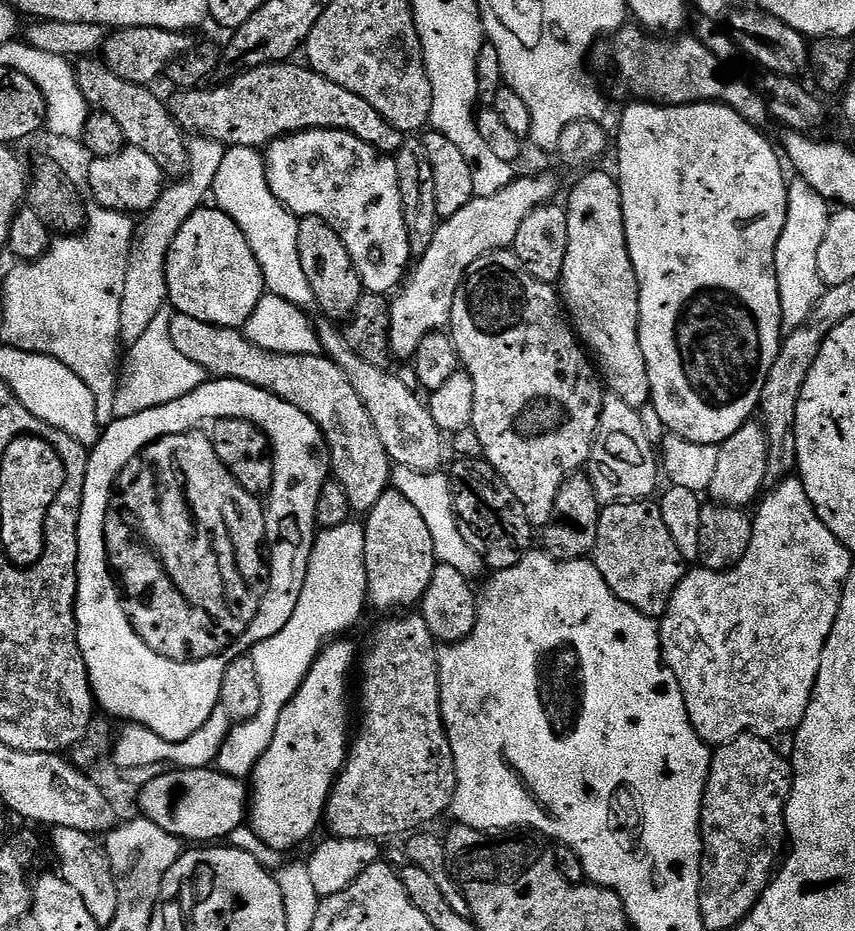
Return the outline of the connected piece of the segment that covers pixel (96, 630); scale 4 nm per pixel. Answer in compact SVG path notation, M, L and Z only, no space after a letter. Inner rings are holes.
M205 379L190 394L174 402L142 410L142 414L130 418L117 418L103 429L98 443L90 448L78 522L76 633L95 703L99 707L101 704L109 717L140 724L158 734L158 738L166 738L166 742L182 742L202 730L206 718L219 705L222 678L230 662L251 653L258 640L274 638L290 622L290 614L294 614L294 606L302 598L302 586L306 586L306 570L318 535L318 494L322 494L322 486L329 479L330 457L323 430L302 414L298 406L290 406L290 402L241 380ZM207 420L216 420L212 424L212 440L200 432L192 432ZM251 495L257 496L264 508ZM110 522L129 524L155 552L176 589L227 632L228 637L225 640L138 638L108 565L104 531ZM267 536L269 564L264 557ZM247 628L248 636L236 636Z

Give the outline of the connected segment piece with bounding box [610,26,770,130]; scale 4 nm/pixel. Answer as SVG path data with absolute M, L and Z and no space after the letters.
M625 26L611 37L612 60L616 63L616 72L620 75L620 80L633 92L633 97L644 102L654 104L699 104L701 102L711 102L713 104L725 104L730 106L730 110L744 119L747 124L754 125L761 130L767 129L770 123L770 104L762 95L759 87L754 86L748 80L743 80L729 65L724 64L702 42L696 40L695 35L684 34L679 38L657 38L655 35L646 34L645 29L640 26Z

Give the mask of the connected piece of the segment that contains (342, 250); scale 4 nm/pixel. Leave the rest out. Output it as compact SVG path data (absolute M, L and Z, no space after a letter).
M306 216L300 220L298 230L298 258L302 258L302 270L306 270L306 282L310 282L310 290L316 299L315 307L321 308L323 315L333 322L347 321L352 311L358 306L361 296L365 295L366 289L360 282L360 275L338 234L326 222L322 222L313 216Z

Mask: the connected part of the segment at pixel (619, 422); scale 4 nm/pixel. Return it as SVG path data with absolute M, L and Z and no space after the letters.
M611 394L605 395L600 425L596 431L596 442L592 446L592 458L586 465L594 490L600 495L600 499L605 505L630 500L647 500L653 495L651 492L656 488L656 472L658 476L658 456L657 453L655 456L652 452L655 452L654 446L650 442L650 438L646 438L646 430L642 430L642 418L639 411L626 406L626 402L622 402L622 398Z

